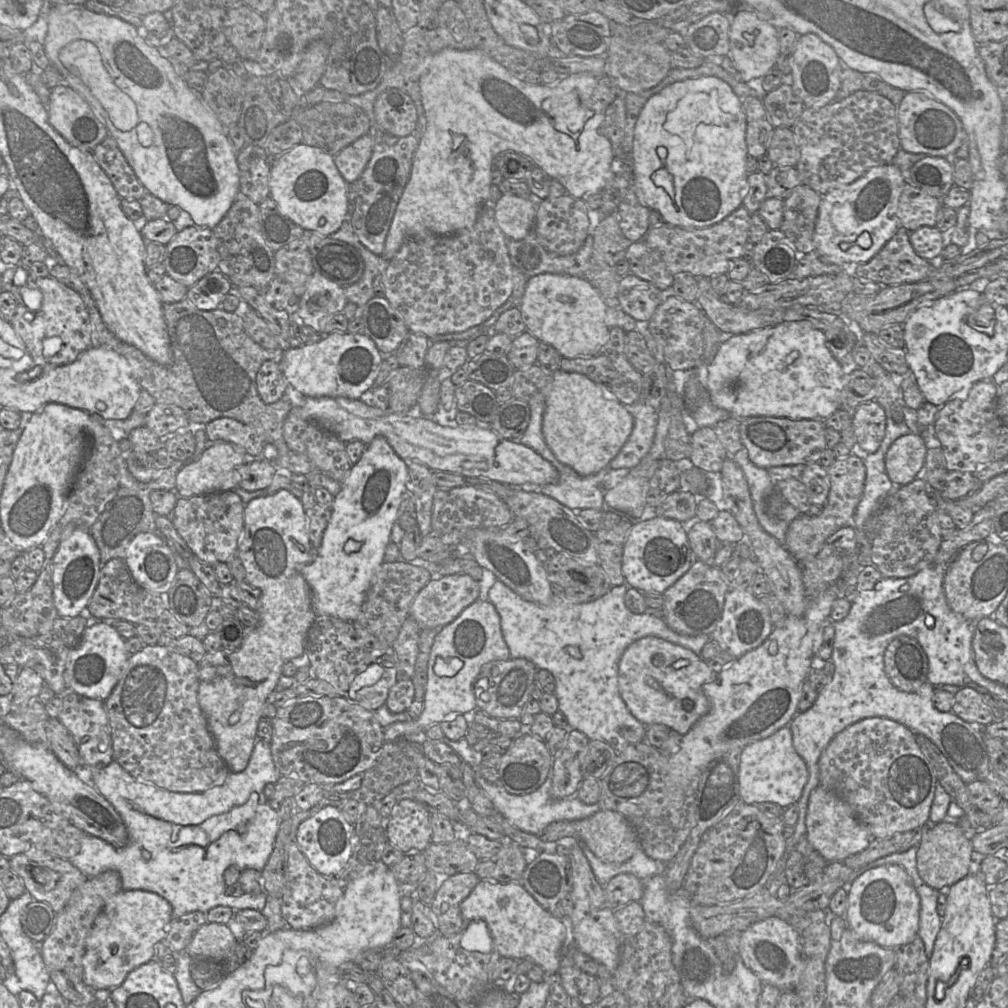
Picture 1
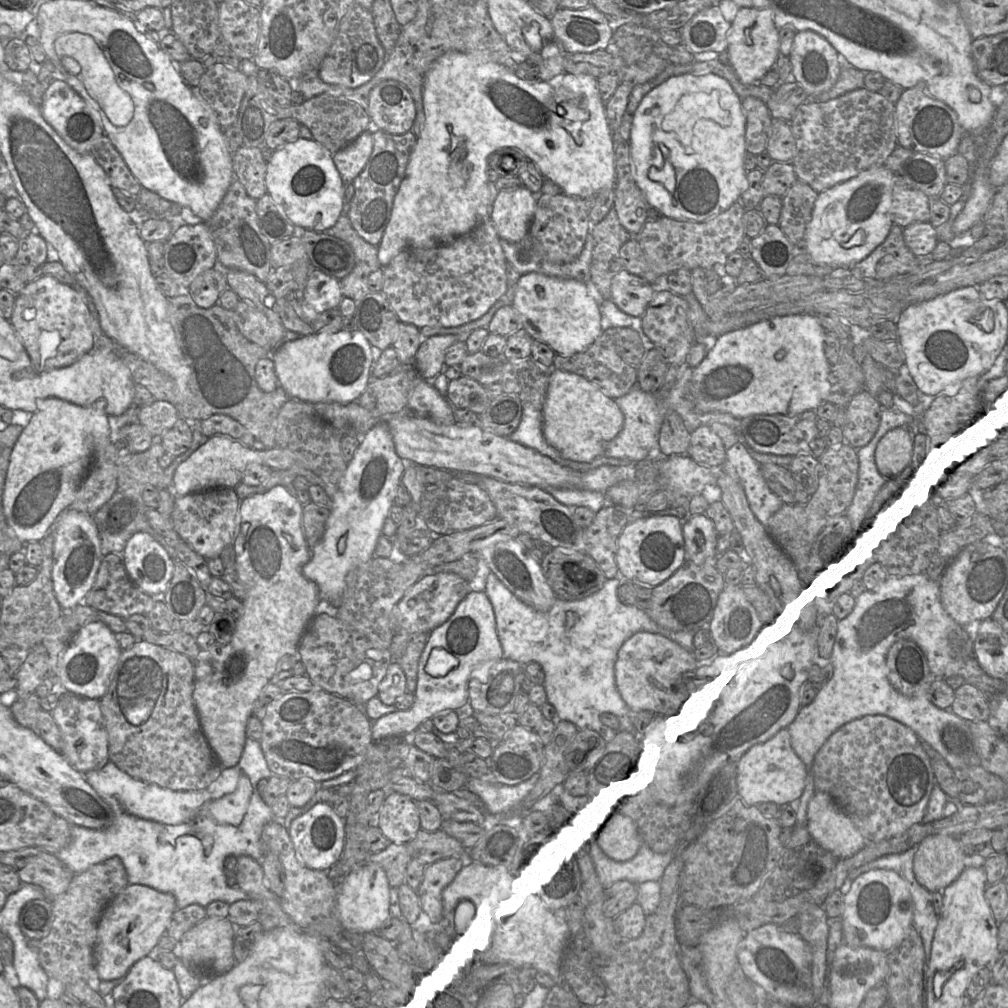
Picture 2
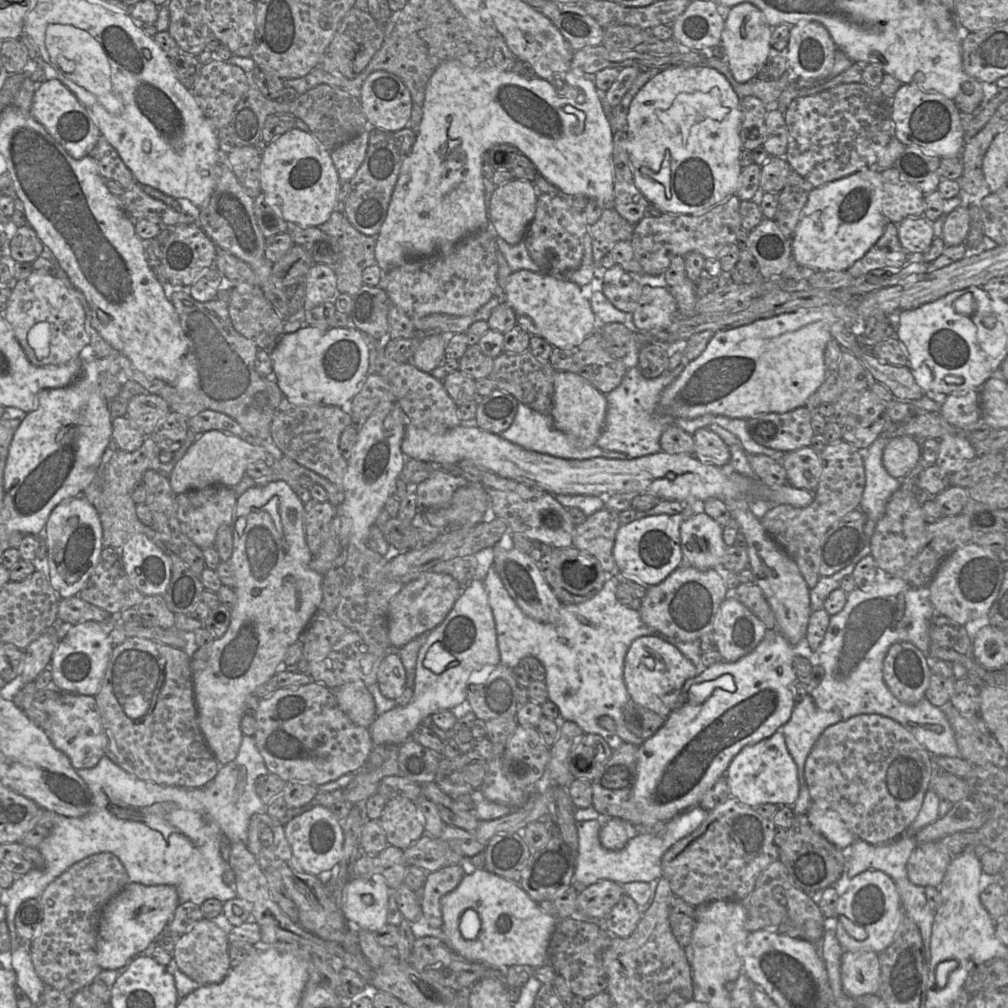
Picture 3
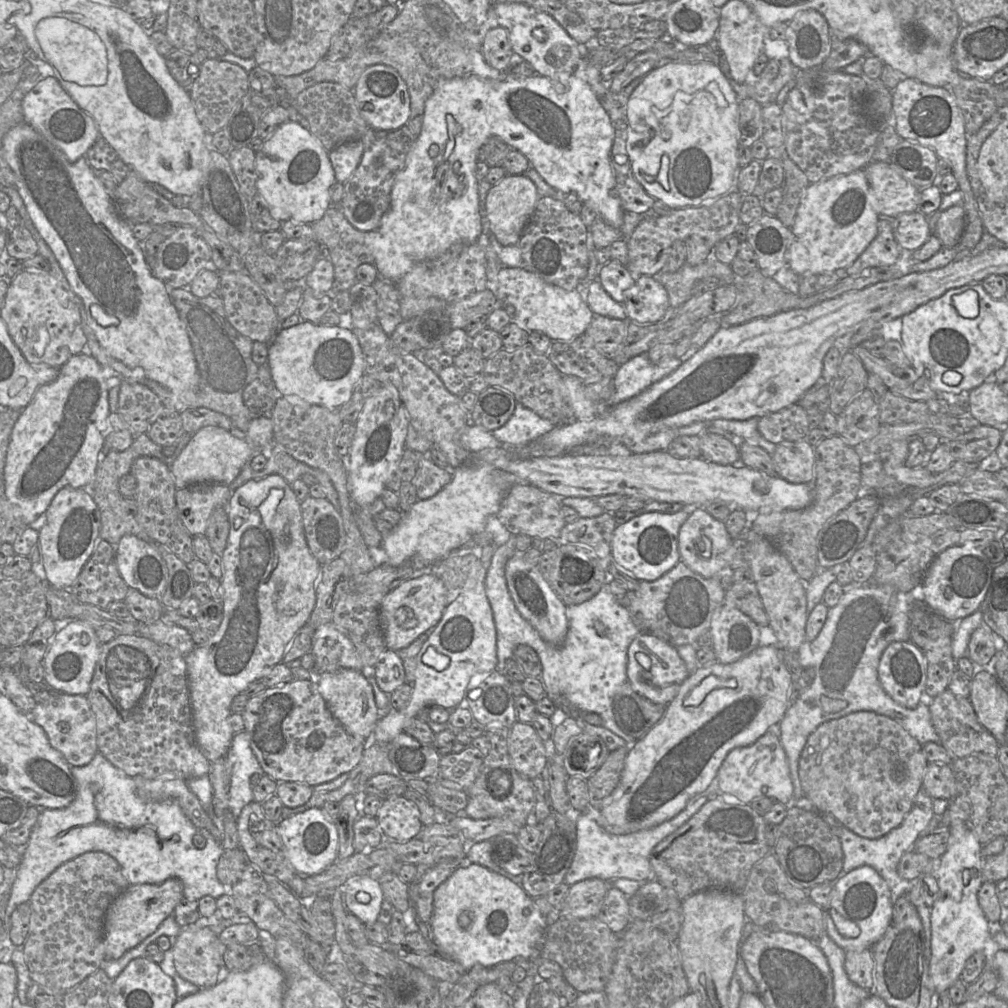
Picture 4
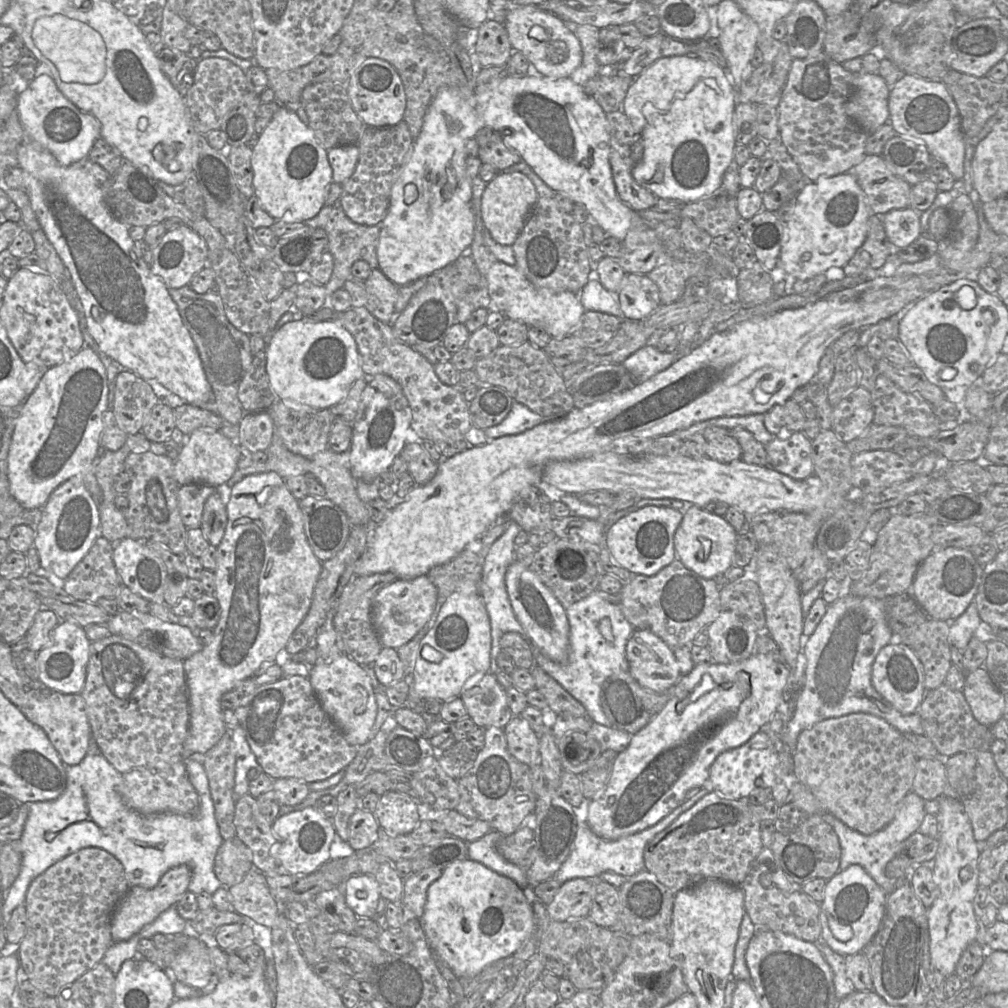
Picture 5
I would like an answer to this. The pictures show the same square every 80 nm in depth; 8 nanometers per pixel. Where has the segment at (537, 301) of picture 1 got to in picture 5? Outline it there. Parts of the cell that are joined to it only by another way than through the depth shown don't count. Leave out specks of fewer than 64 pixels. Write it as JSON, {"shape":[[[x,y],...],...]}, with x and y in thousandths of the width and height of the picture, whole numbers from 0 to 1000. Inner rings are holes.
{"shape":[[[495,258],[488,262],[481,277],[486,294],[485,310],[496,310],[503,316],[518,319],[523,323],[538,324],[551,336],[558,336],[566,331],[580,310],[572,291],[534,286],[512,264]]]}

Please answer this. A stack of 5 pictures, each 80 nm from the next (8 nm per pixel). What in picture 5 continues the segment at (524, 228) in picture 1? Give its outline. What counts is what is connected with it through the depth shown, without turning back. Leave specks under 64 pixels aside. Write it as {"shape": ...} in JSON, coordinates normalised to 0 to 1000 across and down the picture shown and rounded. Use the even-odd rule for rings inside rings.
{"shape":[[[517,171],[494,172],[483,182],[477,197],[477,214],[481,226],[497,243],[508,244],[533,200],[534,192],[527,179]]]}

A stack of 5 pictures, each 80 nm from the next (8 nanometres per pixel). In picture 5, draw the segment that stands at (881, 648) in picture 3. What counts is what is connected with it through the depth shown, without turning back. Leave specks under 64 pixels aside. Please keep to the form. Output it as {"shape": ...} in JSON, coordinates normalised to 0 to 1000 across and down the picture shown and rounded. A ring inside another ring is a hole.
{"shape":[[[842,590],[831,592],[829,596],[820,601],[817,611],[799,640],[801,654],[799,678],[792,690],[788,709],[781,719],[777,718],[775,725],[775,733],[782,740],[786,750],[792,730],[797,724],[821,712],[830,712],[844,707],[865,708],[875,712],[896,728],[917,729],[911,706],[902,709],[893,707],[867,684],[864,678],[865,659],[873,644],[885,637],[886,633],[887,629],[879,616],[878,594]]]}

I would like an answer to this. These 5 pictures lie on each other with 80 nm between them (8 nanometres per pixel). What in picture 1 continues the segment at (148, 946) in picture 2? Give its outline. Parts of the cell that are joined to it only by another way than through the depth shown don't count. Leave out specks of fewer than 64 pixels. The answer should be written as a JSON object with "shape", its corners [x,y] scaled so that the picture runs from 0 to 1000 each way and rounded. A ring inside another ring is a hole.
{"shape":[[[119,883],[104,897],[85,931],[82,974],[92,982],[112,981],[141,956],[153,951],[155,937],[165,932],[171,912],[170,897],[144,883]]]}

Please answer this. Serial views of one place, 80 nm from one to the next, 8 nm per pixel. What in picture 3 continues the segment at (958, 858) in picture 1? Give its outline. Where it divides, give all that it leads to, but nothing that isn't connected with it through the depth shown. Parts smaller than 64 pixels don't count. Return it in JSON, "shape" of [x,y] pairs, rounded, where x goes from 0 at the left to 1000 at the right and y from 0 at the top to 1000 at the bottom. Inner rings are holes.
{"shape":[[[932,834],[914,836],[901,852],[901,871],[911,879],[932,881],[944,851]]]}

